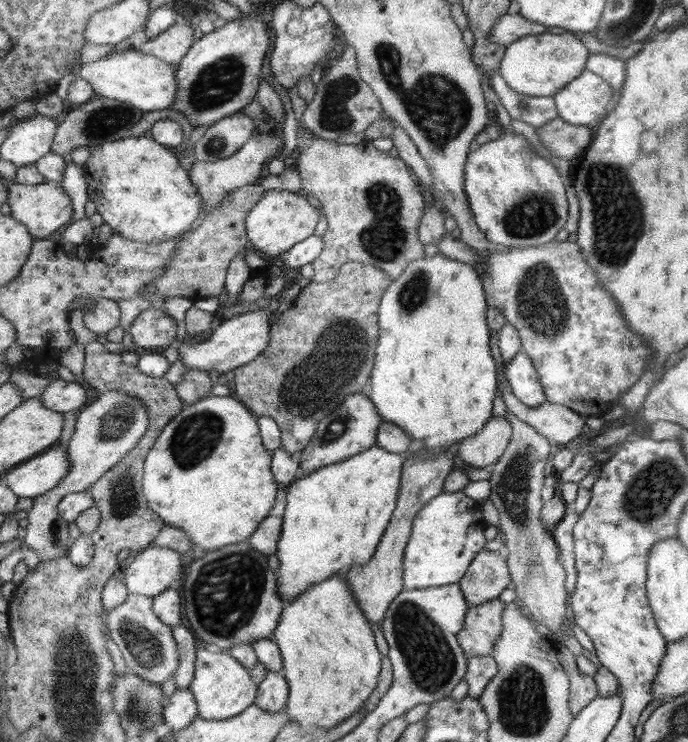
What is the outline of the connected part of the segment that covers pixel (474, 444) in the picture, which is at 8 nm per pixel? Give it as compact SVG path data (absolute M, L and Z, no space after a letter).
M506 415L491 416L480 432L457 445L459 457L474 468L489 468L505 453L511 436L512 425Z

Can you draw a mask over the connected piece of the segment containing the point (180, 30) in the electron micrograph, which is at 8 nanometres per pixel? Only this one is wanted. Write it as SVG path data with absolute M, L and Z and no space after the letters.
M175 23L158 36L144 42L138 51L157 56L160 60L177 66L195 43L193 29L191 26Z

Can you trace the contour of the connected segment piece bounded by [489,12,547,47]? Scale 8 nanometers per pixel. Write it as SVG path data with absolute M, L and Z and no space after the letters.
M507 12L494 24L489 39L493 43L498 43L503 47L507 47L523 36L542 34L546 32L546 30L547 27L543 24L525 19L519 13L510 15L510 13Z

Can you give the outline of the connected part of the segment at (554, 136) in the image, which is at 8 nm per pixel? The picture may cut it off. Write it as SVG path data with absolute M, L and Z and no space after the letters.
M563 118L549 120L537 128L537 134L553 156L572 160L588 148L593 140L594 128L587 125L568 124Z

